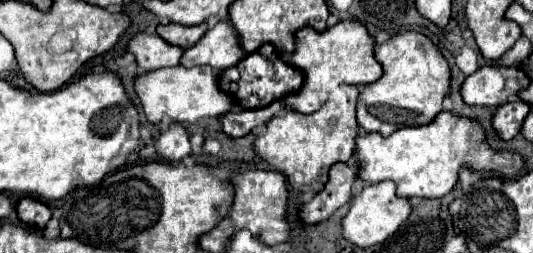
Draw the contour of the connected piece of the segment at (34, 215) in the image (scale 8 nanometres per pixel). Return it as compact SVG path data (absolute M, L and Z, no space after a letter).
M22 198L18 202L16 210L18 210L18 218L22 222L32 224L38 230L44 230L48 220L52 218L52 210L46 204L42 204L40 200L36 200L36 198Z

